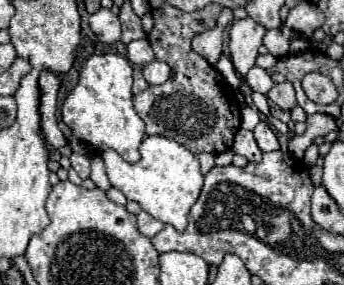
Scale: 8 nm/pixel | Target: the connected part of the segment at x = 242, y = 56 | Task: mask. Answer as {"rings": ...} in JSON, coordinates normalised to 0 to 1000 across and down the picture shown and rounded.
{"rings":[[[735,63],[683,70],[666,105],[666,189],[683,225],[683,246],[712,267],[735,232],[747,204],[747,175],[765,147],[765,119],[776,105],[747,84]]]}

